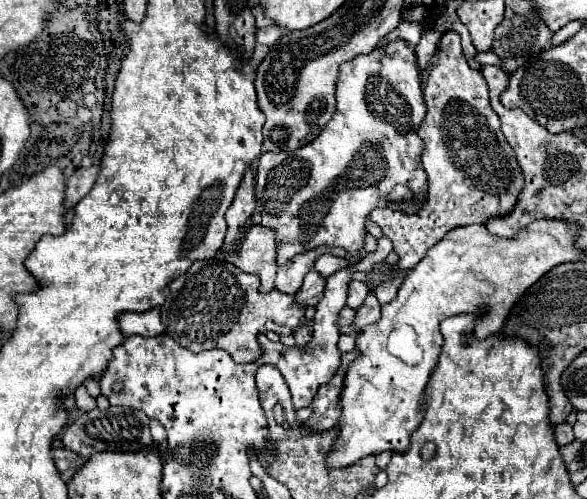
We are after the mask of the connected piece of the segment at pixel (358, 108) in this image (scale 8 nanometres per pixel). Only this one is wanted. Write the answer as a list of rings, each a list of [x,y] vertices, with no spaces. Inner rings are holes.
[[[396,40],[396,42],[388,42],[386,48],[376,48],[374,52],[366,54],[366,56],[358,56],[350,62],[346,62],[346,66],[342,66],[340,70],[340,80],[338,80],[338,86],[336,86],[336,112],[332,114],[332,120],[326,124],[326,128],[318,134],[318,138],[298,150],[292,150],[292,152],[264,152],[260,158],[258,158],[258,170],[256,170],[256,210],[262,214],[262,226],[266,228],[272,228],[276,232],[276,264],[286,264],[290,262],[296,254],[302,254],[302,252],[308,252],[308,250],[314,250],[318,246],[338,246],[338,248],[344,248],[348,252],[358,252],[362,250],[364,246],[364,236],[366,236],[366,222],[370,218],[370,212],[374,208],[394,208],[402,214],[414,214],[416,210],[422,208],[424,202],[418,202],[418,204],[406,204],[406,200],[402,202],[394,202],[388,198],[388,194],[398,186],[398,184],[404,184],[410,188],[412,192],[412,198],[408,202],[414,202],[414,198],[418,194],[424,196],[426,200],[426,192],[428,192],[428,182],[426,182],[426,172],[420,164],[420,156],[422,156],[422,150],[424,150],[424,142],[422,138],[418,136],[418,128],[420,128],[420,122],[422,118],[426,116],[426,104],[424,104],[424,96],[422,96],[422,86],[420,86],[420,70],[418,70],[418,64],[416,64],[416,54],[414,50],[402,42],[402,40]]]

